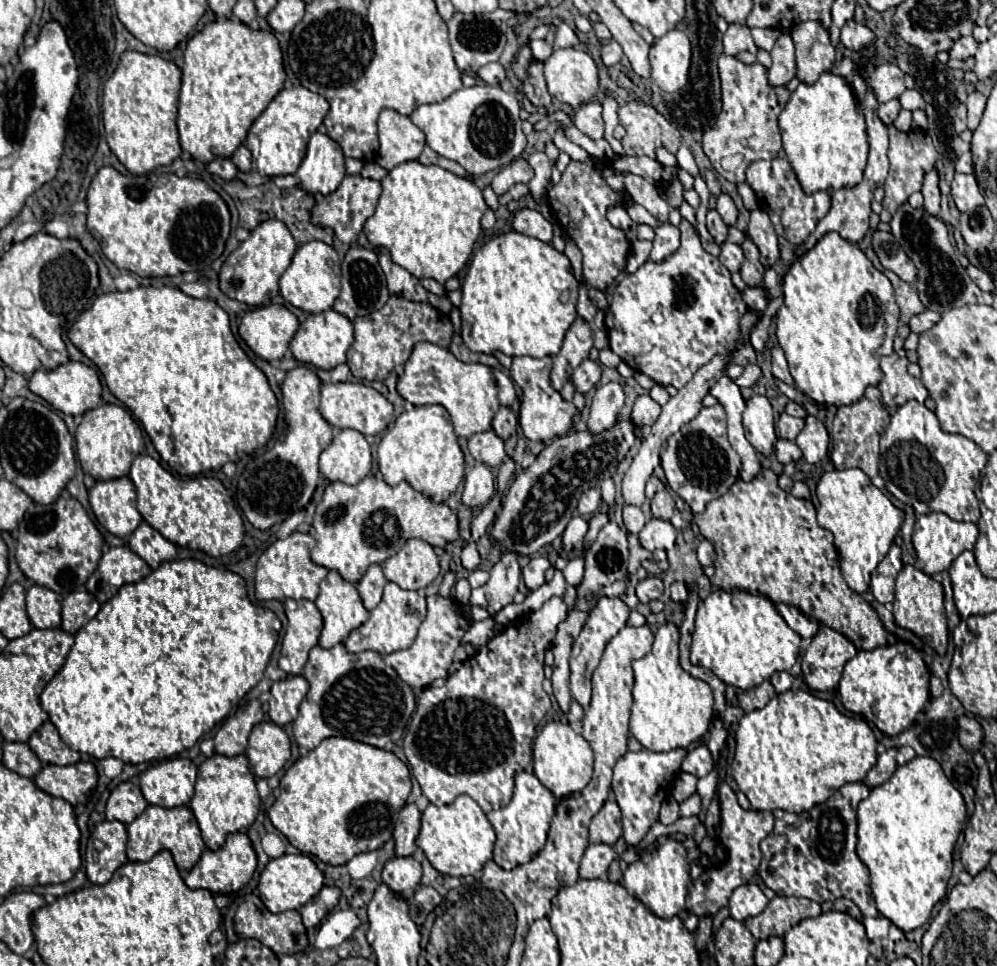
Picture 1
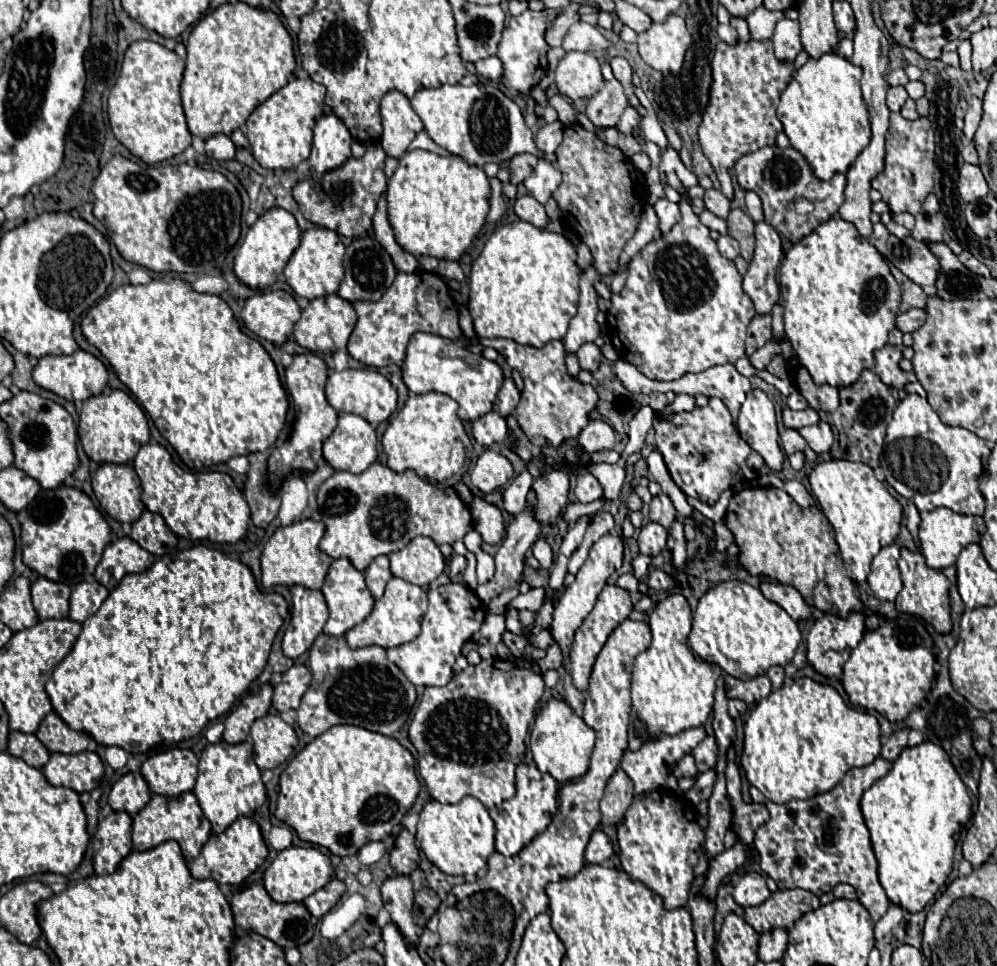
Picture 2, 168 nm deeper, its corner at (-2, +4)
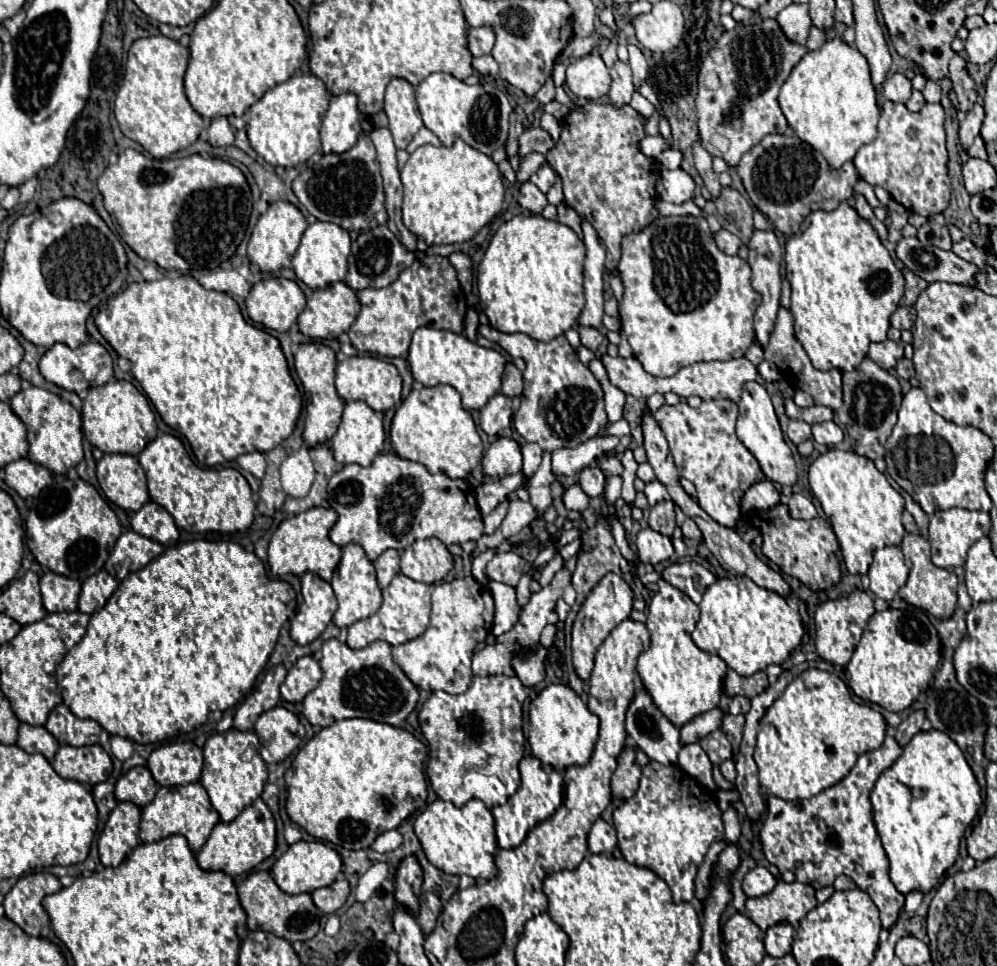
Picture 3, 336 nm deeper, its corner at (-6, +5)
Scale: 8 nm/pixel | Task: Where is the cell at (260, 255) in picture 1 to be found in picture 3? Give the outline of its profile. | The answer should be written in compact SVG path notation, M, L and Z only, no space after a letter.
M273 202L269 210L259 218L253 228L247 246L247 258L251 264L257 264L261 272L279 272L281 268L291 264L291 258L301 242L301 236L307 228L305 216L291 202Z

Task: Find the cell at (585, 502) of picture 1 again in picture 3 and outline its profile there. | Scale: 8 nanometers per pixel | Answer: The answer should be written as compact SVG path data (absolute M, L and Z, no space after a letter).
M587 466L579 472L579 482L581 490L589 496L589 498L597 498L603 494L605 490L605 476L597 466Z

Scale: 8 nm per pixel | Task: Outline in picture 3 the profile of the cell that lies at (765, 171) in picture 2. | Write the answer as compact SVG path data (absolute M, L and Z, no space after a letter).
M769 134L737 164L739 178L751 198L751 202L769 218L769 222L783 232L793 236L799 232L801 222L815 210L831 212L841 202L853 196L853 186L859 180L853 162L843 164L839 170L831 170L825 158L797 136Z

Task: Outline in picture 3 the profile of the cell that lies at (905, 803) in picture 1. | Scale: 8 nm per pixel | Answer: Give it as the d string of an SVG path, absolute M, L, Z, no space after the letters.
M919 732L871 792L873 822L891 862L889 878L901 894L931 892L955 864L959 842L981 806L979 784L963 752L947 734Z

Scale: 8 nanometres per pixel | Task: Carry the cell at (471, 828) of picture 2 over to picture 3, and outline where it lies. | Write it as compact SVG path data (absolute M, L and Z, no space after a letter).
M473 798L461 808L445 800L435 800L417 816L415 834L429 862L447 874L457 874L457 876L467 874L473 878L477 876L493 878L497 874L497 868L493 862L493 856L497 850L495 820L491 810L481 800Z

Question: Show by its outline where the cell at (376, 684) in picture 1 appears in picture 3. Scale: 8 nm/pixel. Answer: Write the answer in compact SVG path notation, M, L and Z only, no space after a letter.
M337 638L323 642L319 666L323 678L303 700L303 716L315 728L327 728L343 718L369 718L375 722L401 726L413 712L419 690L405 676L405 672L391 660L391 646L387 642L373 642L367 648L353 650Z

